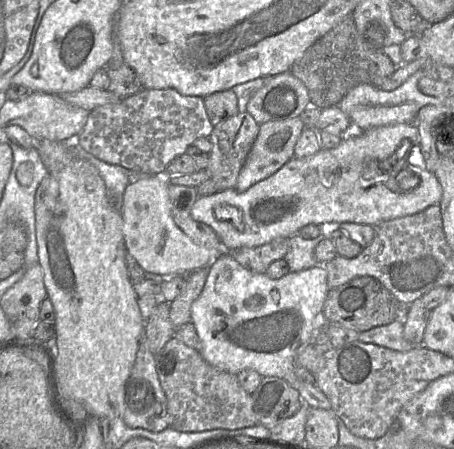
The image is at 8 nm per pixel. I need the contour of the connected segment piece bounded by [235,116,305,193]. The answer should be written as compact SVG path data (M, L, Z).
M300 116L261 124L258 135L240 170L236 190L240 193L247 191L254 184L276 173L283 165L294 158L294 148L304 128L305 124Z

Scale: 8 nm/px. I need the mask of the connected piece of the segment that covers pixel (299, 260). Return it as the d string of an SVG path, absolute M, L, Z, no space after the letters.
M323 227L322 234L313 239L305 239L299 234L291 236L289 238L290 249L284 257L290 272L298 272L318 265L314 251L324 238L329 238L329 233Z

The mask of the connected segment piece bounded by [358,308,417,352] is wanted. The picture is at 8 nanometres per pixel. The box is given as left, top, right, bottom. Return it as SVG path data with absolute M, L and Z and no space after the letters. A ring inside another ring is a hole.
M405 308L401 319L397 319L387 325L378 326L370 330L363 331L358 340L395 351L408 352L417 346L408 342L404 338L404 319Z

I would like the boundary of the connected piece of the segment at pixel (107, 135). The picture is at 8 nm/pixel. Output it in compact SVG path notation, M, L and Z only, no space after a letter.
M142 89L114 104L96 107L89 112L87 122L76 137L76 144L96 158L123 166L140 174L165 175L168 164L186 153L189 146L201 137L208 138L213 130L202 97L185 96L173 89Z

